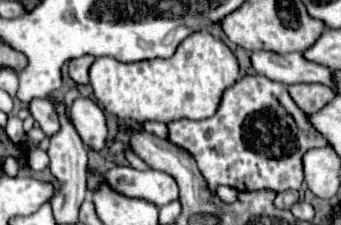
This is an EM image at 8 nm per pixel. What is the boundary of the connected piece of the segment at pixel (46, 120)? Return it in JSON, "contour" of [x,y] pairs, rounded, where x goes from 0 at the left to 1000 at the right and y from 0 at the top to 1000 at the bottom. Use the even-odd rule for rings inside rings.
{"contour":[[[103,440],[103,449],[91,449],[85,458],[85,493],[103,520],[103,538],[120,556],[120,573],[126,573],[126,591],[138,609],[161,600],[179,573],[173,511],[167,511],[161,476],[138,440]]]}

